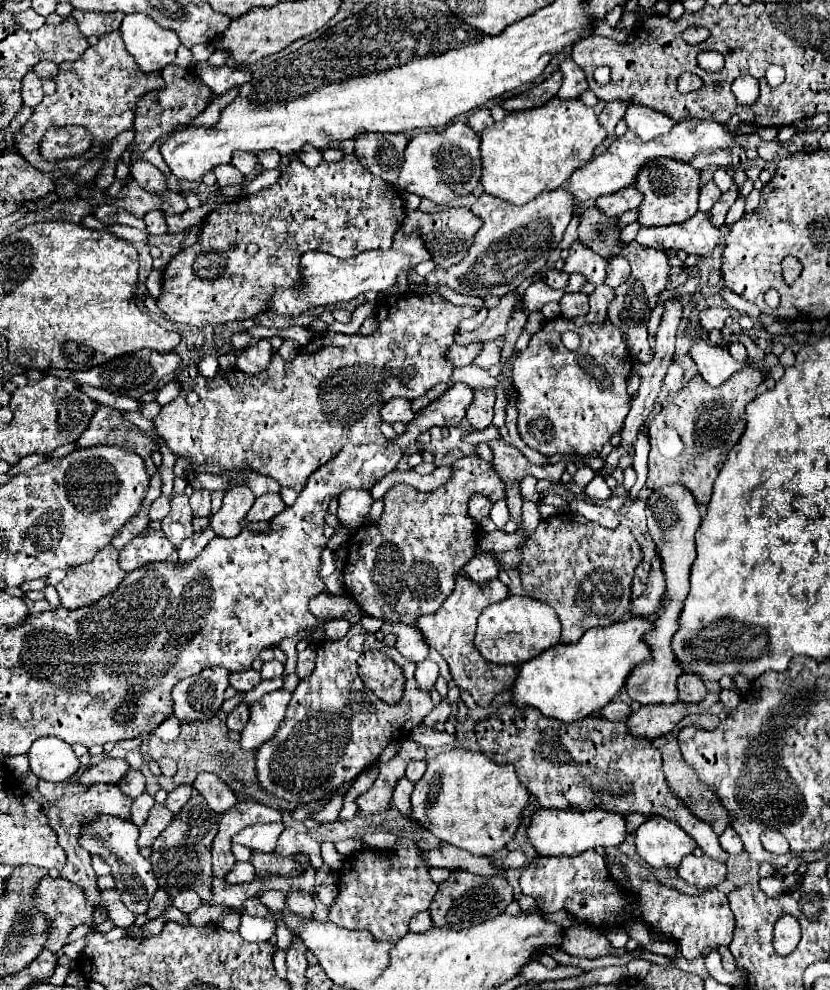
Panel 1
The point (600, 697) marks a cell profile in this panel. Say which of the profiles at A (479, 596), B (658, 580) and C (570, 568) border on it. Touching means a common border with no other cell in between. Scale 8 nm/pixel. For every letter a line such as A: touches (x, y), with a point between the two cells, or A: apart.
A: touches (517, 676)
B: touches (643, 615)
C: touches (594, 627)

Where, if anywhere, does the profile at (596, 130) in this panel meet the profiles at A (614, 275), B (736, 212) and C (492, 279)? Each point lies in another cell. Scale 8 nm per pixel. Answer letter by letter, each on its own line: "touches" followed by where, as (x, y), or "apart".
A: apart
B: apart
C: touches (522, 203)

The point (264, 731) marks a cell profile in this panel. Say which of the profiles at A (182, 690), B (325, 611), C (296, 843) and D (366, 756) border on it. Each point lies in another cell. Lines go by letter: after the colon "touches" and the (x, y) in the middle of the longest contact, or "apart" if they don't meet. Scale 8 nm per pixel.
A: apart
B: apart
C: apart
D: touches (279, 724)

